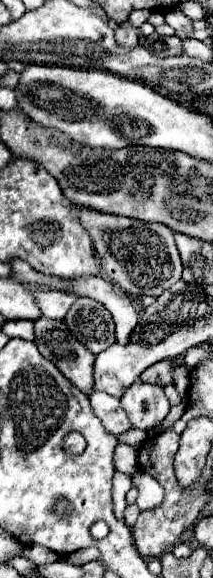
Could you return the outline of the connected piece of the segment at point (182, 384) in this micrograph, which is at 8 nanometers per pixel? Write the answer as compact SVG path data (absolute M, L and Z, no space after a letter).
M177 365L177 367L175 367L175 375L177 375L177 379L175 379L175 387L177 387L179 395L181 395L183 401L185 401L185 399L187 399L187 387L189 387L189 373L187 373L185 367Z

